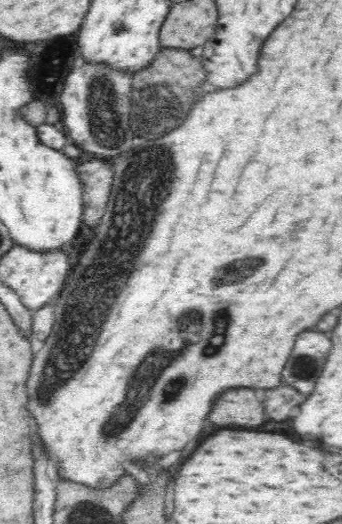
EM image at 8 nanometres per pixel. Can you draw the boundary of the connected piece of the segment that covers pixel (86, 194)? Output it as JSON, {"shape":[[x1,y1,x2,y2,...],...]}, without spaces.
{"shape":[[94,156,84,163,76,163,79,180,82,184,82,217,86,225,96,225,102,215,102,205,108,197,108,187,112,181,112,167,104,159]]}

